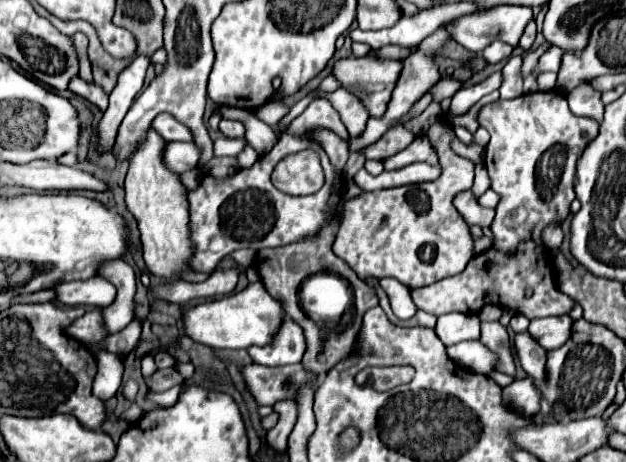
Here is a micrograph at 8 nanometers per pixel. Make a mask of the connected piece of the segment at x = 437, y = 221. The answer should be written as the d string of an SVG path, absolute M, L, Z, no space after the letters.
M435 123L431 125L427 137L436 150L441 167L441 175L435 181L425 181L425 183L415 183L415 185L403 185L403 187L393 187L393 189L381 189L381 191L365 191L355 199L345 201L343 207L343 219L341 227L337 233L337 239L333 243L333 253L347 261L347 265L361 277L393 277L401 281L406 287L424 287L445 279L447 275L457 275L461 273L471 257L475 255L473 251L473 235L469 231L469 225L463 221L459 211L453 205L453 197L461 191L471 189L473 185L473 163L469 159L459 157L453 153L449 147L449 135L447 131Z

